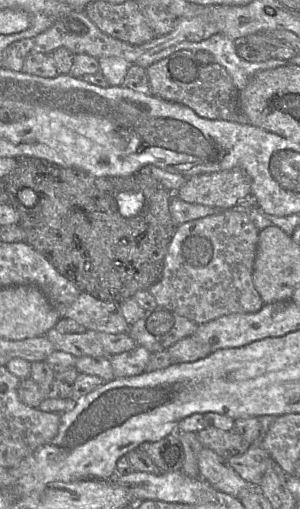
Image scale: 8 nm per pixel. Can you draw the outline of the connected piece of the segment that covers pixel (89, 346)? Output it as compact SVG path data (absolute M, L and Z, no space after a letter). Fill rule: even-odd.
M55 327L49 330L46 337L56 351L69 353L74 357L105 357L107 356L100 343L97 332L87 330L82 334L62 334Z

